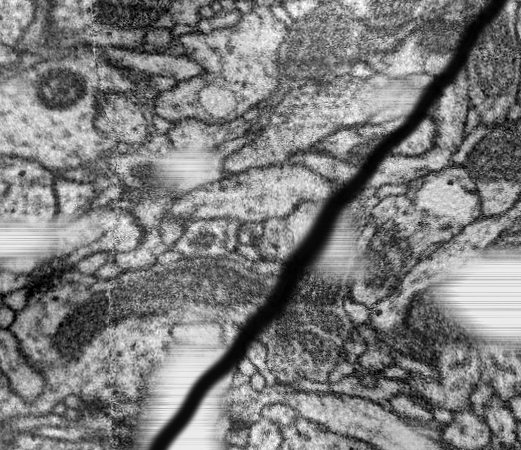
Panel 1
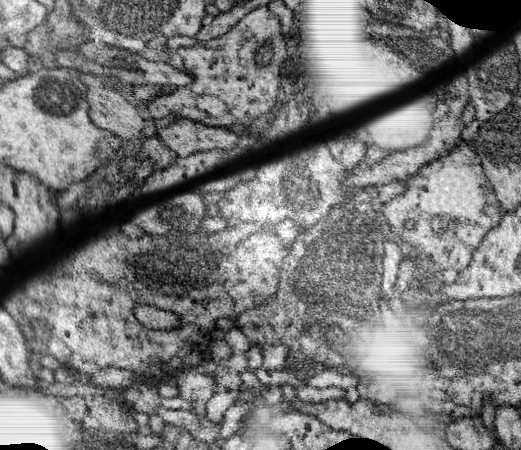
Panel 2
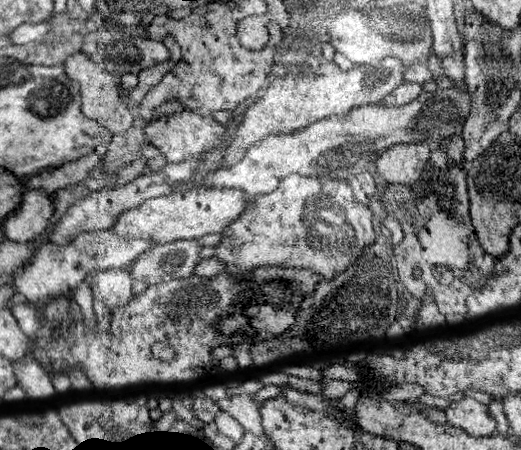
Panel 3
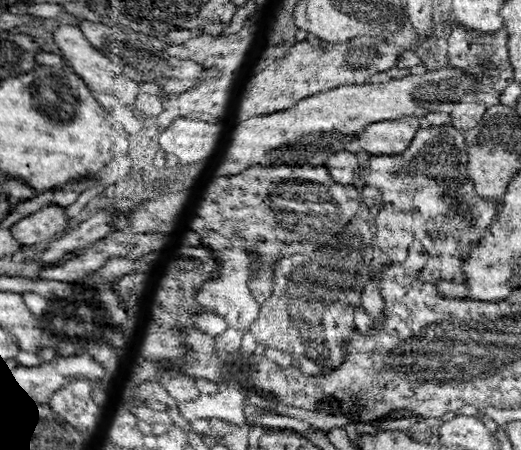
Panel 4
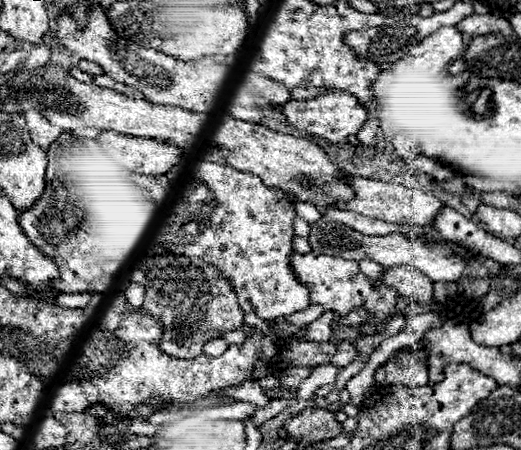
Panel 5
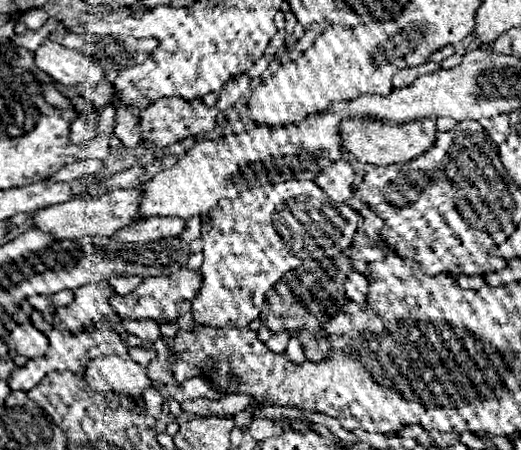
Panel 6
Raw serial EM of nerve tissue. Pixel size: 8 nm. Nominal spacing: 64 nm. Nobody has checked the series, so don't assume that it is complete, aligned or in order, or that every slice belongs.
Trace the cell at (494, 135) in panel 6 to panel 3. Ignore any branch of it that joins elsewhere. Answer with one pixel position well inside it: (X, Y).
(493, 61)

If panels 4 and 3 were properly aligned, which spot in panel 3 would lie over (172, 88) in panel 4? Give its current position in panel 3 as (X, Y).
(145, 75)

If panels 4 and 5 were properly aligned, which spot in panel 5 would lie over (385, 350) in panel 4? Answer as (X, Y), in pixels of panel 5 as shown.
(107, 341)

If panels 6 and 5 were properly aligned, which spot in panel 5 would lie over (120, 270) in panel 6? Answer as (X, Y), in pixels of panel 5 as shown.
(382, 257)

